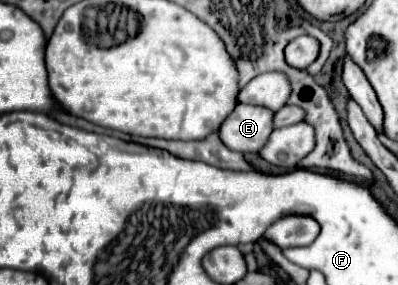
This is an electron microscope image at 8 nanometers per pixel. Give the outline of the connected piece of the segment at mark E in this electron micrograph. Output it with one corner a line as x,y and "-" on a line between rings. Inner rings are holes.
240,103
222,123
220,139
240,153
260,151
274,131
274,111
260,105

